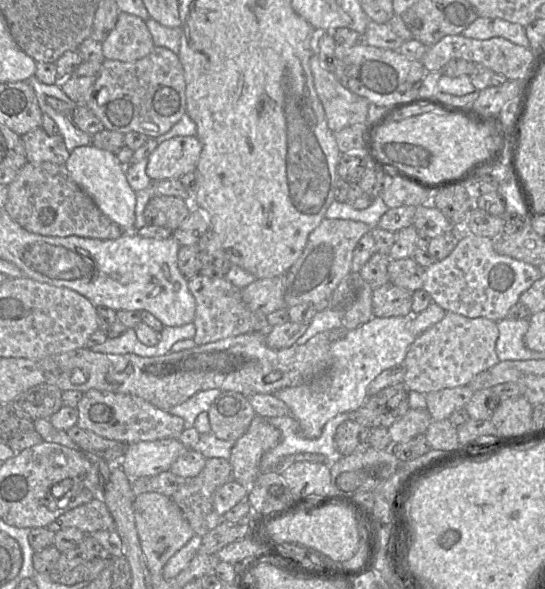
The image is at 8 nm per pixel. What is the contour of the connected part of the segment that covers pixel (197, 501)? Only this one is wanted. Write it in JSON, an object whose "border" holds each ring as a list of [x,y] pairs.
{"border":[[[209,458],[206,459],[204,469],[197,476],[187,479],[171,496],[196,535],[203,537],[222,521],[214,508],[213,497],[215,491],[231,479],[232,467],[229,460]]]}

